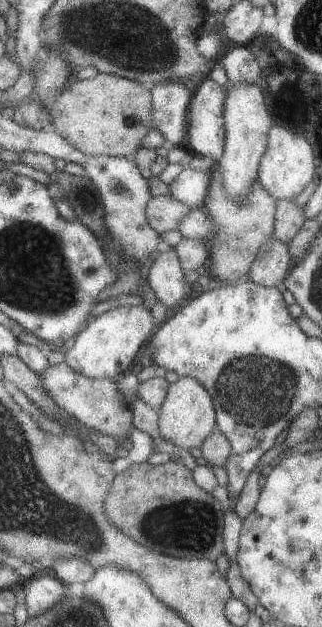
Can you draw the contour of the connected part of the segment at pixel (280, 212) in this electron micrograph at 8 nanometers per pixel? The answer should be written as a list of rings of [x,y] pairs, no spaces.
[[[283,199],[277,202],[275,211],[274,239],[284,243],[290,243],[296,233],[300,231],[304,221],[304,206],[295,204],[294,200]]]

